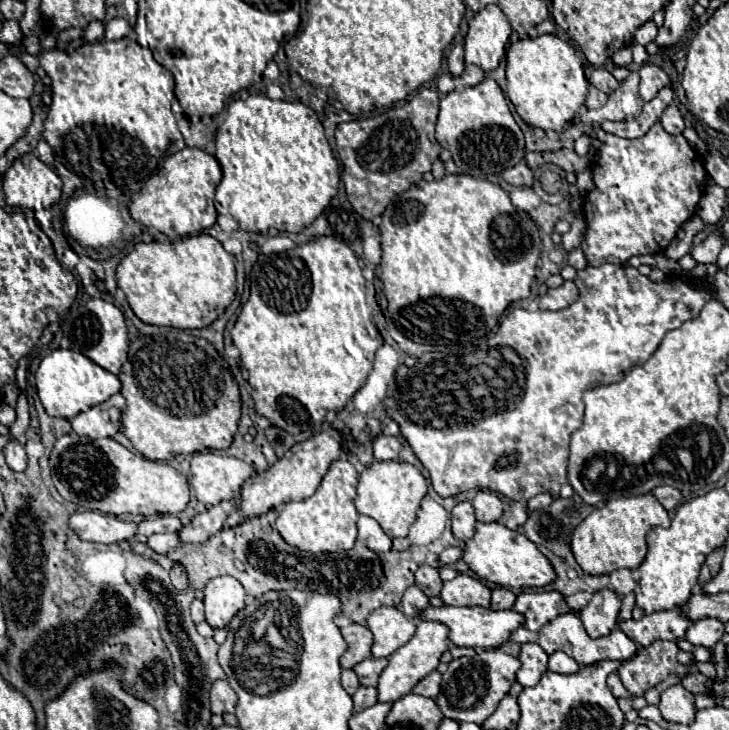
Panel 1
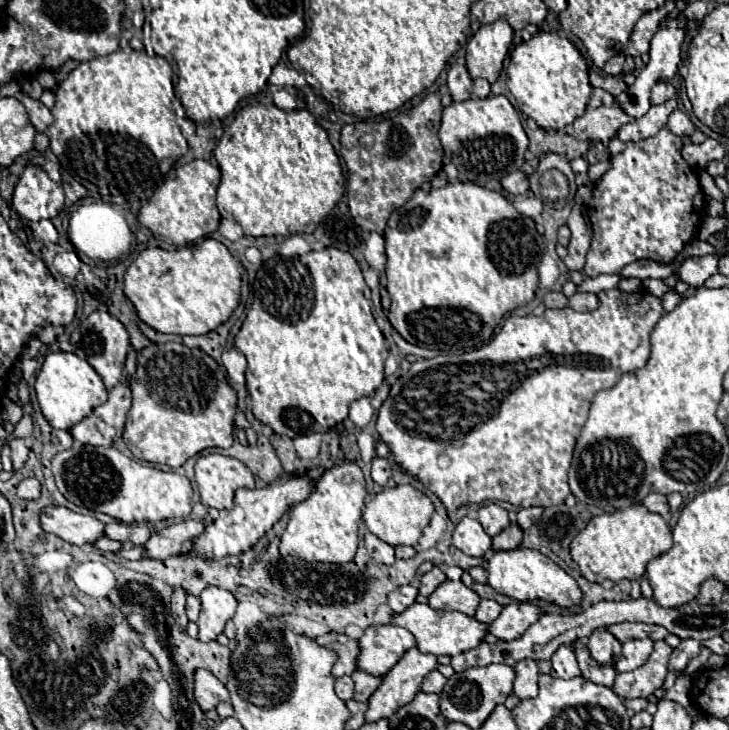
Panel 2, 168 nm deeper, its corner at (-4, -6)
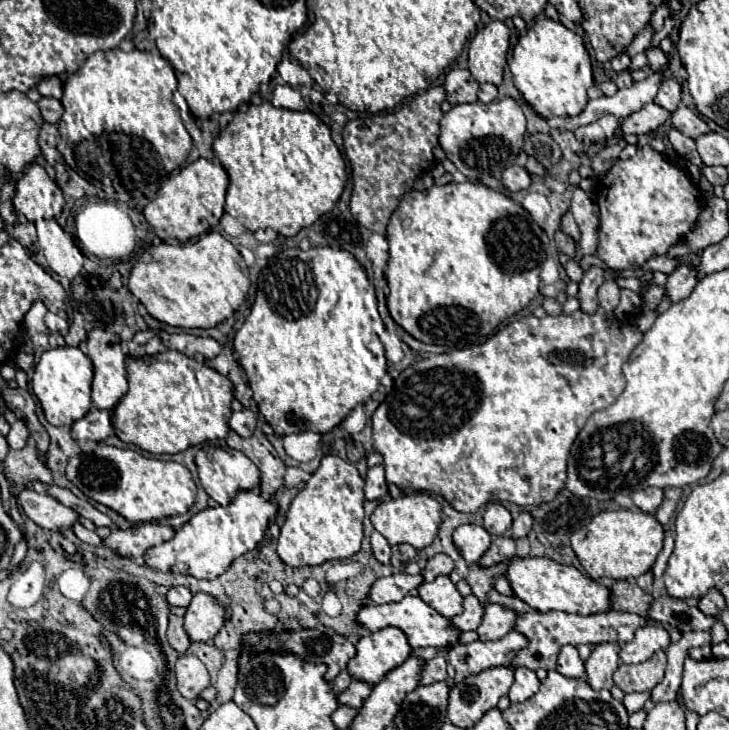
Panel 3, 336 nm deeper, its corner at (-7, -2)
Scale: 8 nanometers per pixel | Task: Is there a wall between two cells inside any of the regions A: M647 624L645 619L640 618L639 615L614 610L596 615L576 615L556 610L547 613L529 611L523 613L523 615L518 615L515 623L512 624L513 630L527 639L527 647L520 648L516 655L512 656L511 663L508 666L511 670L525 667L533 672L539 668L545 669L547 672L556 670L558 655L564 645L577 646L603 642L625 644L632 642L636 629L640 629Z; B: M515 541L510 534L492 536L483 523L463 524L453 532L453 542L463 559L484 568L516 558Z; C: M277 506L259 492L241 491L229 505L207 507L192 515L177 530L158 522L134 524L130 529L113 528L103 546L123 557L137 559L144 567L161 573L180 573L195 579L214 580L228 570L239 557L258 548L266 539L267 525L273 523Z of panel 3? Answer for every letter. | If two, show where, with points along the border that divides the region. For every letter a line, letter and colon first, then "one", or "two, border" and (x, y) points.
A: one
B: two, border (492, 536), (490, 545), (478, 559), (478, 563)
C: two, border (175, 529), (168, 539), (150, 546), (142, 554), (140, 561)

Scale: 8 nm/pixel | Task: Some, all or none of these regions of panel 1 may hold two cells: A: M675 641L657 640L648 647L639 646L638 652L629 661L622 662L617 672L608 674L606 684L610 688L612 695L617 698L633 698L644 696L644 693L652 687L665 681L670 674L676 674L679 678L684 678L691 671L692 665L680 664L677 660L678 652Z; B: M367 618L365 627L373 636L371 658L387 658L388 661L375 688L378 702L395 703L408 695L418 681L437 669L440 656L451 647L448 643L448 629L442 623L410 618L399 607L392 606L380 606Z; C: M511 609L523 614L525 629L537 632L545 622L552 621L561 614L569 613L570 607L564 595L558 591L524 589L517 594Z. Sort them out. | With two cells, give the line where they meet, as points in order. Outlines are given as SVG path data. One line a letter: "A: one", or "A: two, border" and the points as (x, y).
A: two, border (617, 671), (621, 684), (632, 697)
B: two, border (416, 620), (416, 628), (412, 636), (387, 658)
C: one

